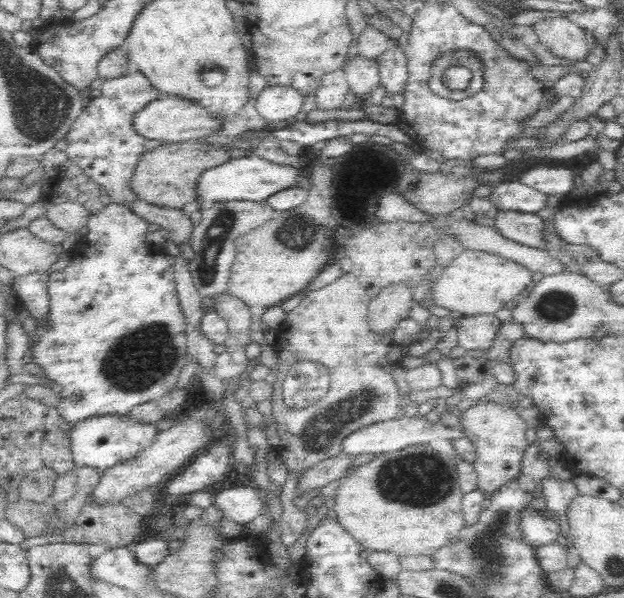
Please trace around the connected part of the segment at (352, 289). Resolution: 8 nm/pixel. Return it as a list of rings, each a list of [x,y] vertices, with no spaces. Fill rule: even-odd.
[[[344,274],[336,282],[332,282],[330,286],[302,298],[293,310],[285,314],[284,322],[277,330],[277,341],[273,344],[273,348],[278,354],[279,371],[272,380],[271,412],[277,424],[279,442],[284,448],[280,452],[281,457],[286,468],[295,472],[296,479],[302,474],[302,470],[310,468],[312,464],[332,458],[340,453],[342,438],[346,438],[362,426],[392,420],[398,412],[398,400],[401,395],[392,375],[384,370],[384,366],[389,364],[386,361],[386,352],[393,345],[393,341],[391,336],[378,340],[368,328],[369,320],[366,318],[368,302],[370,302],[368,295],[364,292],[364,288],[358,284],[356,276]],[[302,360],[318,362],[330,371],[332,400],[320,400],[320,416],[303,416],[299,409],[290,409],[283,401],[282,388],[287,372],[293,364]]]

